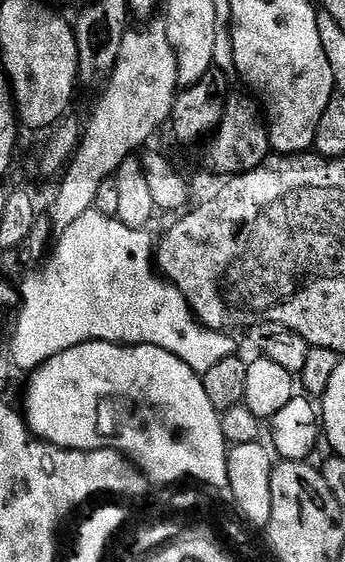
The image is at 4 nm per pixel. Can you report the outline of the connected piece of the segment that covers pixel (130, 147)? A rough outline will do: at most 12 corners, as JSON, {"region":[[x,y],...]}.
{"region":[[164,22],[125,32],[60,176],[54,232],[170,122],[178,61]]}

